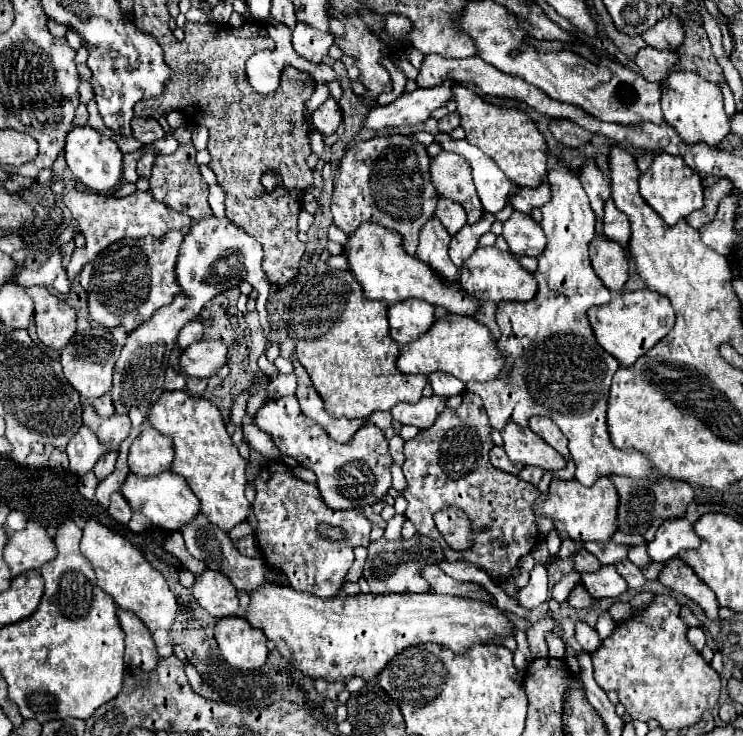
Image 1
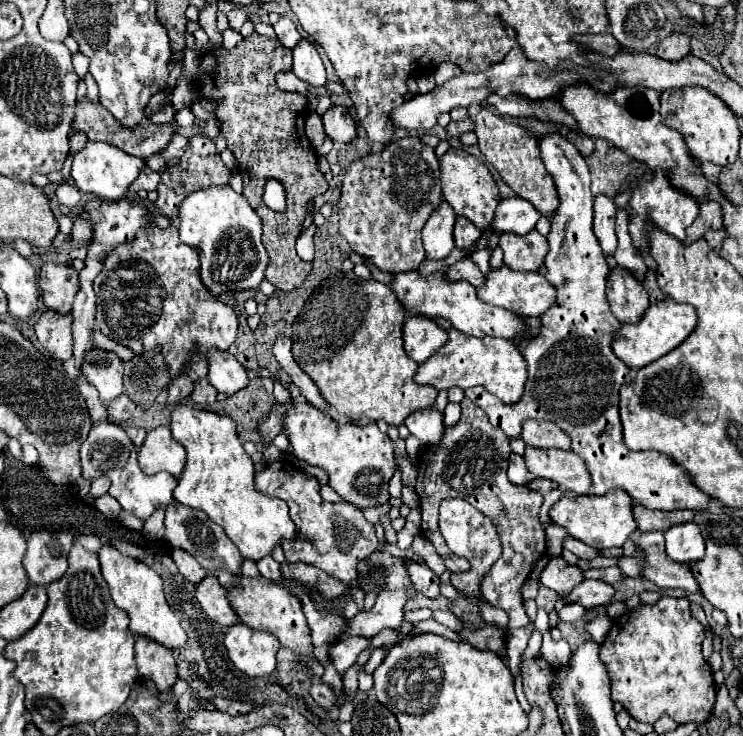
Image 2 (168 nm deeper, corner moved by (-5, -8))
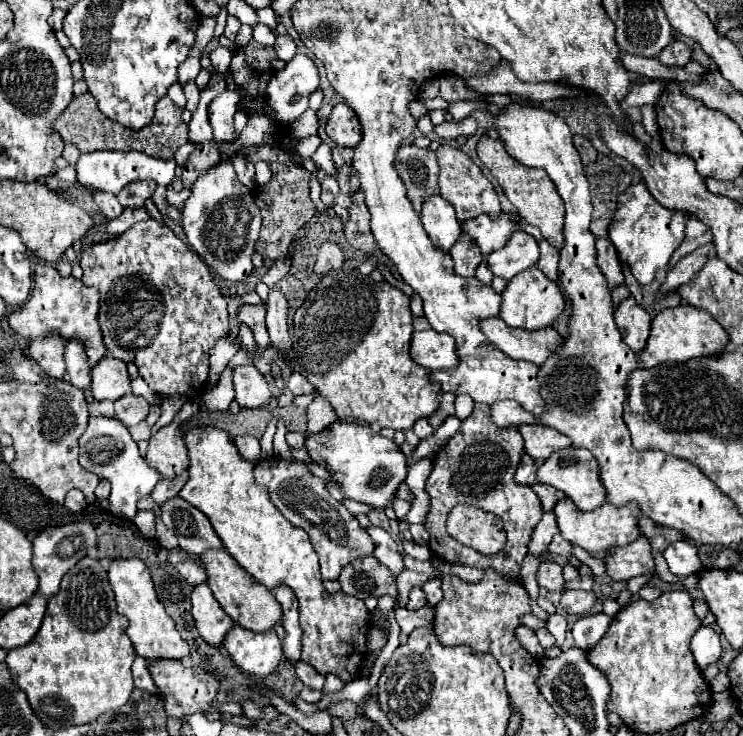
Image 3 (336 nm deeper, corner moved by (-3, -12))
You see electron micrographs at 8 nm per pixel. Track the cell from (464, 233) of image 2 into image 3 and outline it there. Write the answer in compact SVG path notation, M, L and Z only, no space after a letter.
M460 236L450 254L454 260L454 272L460 276L474 276L476 266L482 262L482 252L478 252L478 246L470 236Z

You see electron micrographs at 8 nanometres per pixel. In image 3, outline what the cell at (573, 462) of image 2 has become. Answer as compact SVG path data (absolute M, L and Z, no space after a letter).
M564 448L564 450L554 452L550 458L544 460L544 464L538 468L536 476L542 484L550 484L550 486L562 490L580 510L594 510L606 502L604 488L598 478L596 458L586 448Z

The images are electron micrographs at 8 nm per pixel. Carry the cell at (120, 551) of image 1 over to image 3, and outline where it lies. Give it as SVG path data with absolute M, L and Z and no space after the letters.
M116 558L110 562L108 568L108 580L110 586L116 594L116 606L118 614L128 618L128 636L132 640L134 650L144 656L146 660L156 660L156 658L174 658L180 660L190 654L190 646L186 640L178 634L174 620L166 614L164 604L158 600L154 582L150 578L148 566L140 558Z

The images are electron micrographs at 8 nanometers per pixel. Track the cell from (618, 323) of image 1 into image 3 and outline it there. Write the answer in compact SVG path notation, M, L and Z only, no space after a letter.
M680 304L676 308L666 308L658 312L650 326L650 336L646 348L638 354L640 364L646 368L664 364L664 362L686 362L696 356L708 356L722 350L726 344L726 330L712 318L708 312L694 308L690 304Z

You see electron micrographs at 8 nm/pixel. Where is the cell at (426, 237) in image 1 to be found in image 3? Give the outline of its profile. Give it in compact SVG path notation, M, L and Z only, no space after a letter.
M430 196L422 204L420 212L422 226L426 228L426 234L430 240L442 248L442 252L448 252L454 246L454 240L458 240L462 228L460 222L456 220L454 208L442 198L442 196Z

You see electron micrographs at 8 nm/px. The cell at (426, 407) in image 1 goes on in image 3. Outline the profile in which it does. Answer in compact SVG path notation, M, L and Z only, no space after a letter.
M420 418L420 420L412 426L412 430L414 430L414 434L416 434L420 440L428 438L428 436L434 432L434 428L432 428L430 422L428 422L428 418Z

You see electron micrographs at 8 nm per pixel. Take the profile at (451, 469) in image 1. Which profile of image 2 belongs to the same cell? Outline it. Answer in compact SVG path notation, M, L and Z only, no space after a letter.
M462 400L462 418L458 426L446 428L440 444L426 448L420 468L418 468L418 484L416 494L420 496L420 510L422 510L422 534L434 544L436 552L442 556L448 572L465 572L469 569L469 562L458 557L446 546L440 530L436 530L438 522L438 506L444 498L462 498L472 502L474 508L480 508L498 528L502 538L502 556L492 566L492 572L484 576L482 594L492 606L500 606L508 612L510 624L508 628L522 628L530 620L524 612L520 588L532 570L532 564L546 554L546 538L544 530L538 522L538 512L542 506L542 494L530 490L528 486L516 486L506 476L510 438L500 432L500 428L492 428L484 412L472 404L472 400Z

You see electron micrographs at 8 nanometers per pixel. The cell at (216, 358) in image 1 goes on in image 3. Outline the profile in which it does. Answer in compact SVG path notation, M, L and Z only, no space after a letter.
M236 366L232 370L236 402L246 408L264 406L270 400L270 388L264 376L254 366Z

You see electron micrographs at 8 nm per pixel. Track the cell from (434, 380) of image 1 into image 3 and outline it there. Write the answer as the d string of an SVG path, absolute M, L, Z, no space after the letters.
M458 394L454 406L456 406L456 416L458 416L460 420L464 420L464 418L470 416L470 412L472 412L472 408L474 408L474 400L472 400L470 396L466 396L466 394Z

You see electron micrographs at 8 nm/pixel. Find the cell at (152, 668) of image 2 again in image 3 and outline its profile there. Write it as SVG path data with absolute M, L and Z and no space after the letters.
M154 660L154 664L150 664L150 674L160 690L166 714L180 720L194 712L206 712L218 692L218 680L214 676L208 676L202 668L186 666L182 660Z

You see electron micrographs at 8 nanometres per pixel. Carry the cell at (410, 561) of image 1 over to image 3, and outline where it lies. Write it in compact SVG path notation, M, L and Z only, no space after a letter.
M366 556L346 566L340 574L342 592L364 600L366 596L392 596L396 598L396 578L394 574L382 566L374 556Z

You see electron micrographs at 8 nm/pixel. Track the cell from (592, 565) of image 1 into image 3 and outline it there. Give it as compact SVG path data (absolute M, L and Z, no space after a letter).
M542 562L540 568L538 568L538 586L546 588L548 592L562 594L566 590L564 576L562 576L562 566L558 566L554 562Z

